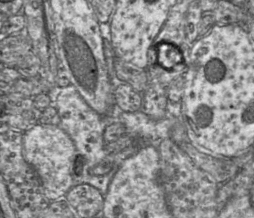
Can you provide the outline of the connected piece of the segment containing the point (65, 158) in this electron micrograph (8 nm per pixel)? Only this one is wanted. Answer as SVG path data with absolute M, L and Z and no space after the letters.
M38 122L23 133L23 156L37 173L46 197L51 202L64 199L74 186L76 149L69 135L59 125Z

